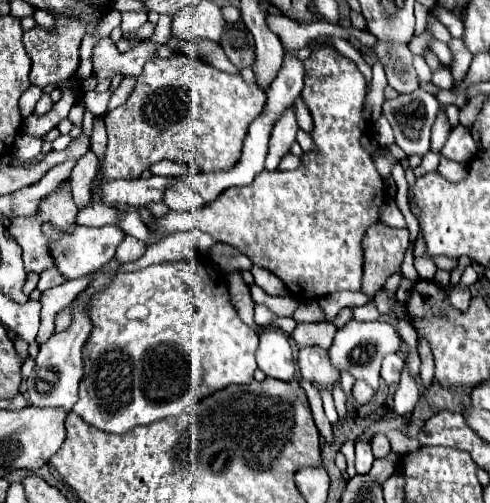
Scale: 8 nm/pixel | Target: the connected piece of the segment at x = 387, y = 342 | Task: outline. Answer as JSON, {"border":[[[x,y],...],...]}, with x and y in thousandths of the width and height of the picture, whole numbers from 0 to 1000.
{"border":[[[714,636],[702,652],[694,652],[686,660],[669,704],[673,704],[678,724],[690,736],[710,736],[727,755],[743,755],[763,775],[771,775],[776,724],[780,724],[788,704],[812,700],[816,684],[820,684],[820,672],[816,672],[812,656],[784,636],[763,636],[763,640],[722,640],[722,636]]]}

